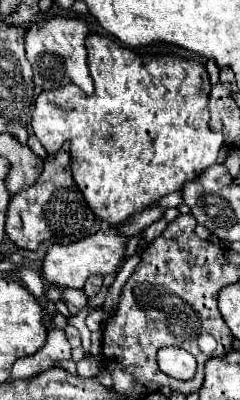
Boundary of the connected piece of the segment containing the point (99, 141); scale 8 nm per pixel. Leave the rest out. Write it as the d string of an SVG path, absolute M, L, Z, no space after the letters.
M97 34L87 38L87 54L95 92L89 96L75 86L43 90L35 100L31 128L47 154L57 154L57 148L69 140L73 180L85 196L87 206L109 226L119 226L133 214L159 202L165 194L177 192L187 182L193 182L201 170L213 166L223 146L223 134L211 132L207 124L211 84L201 62L133 52L117 40Z

